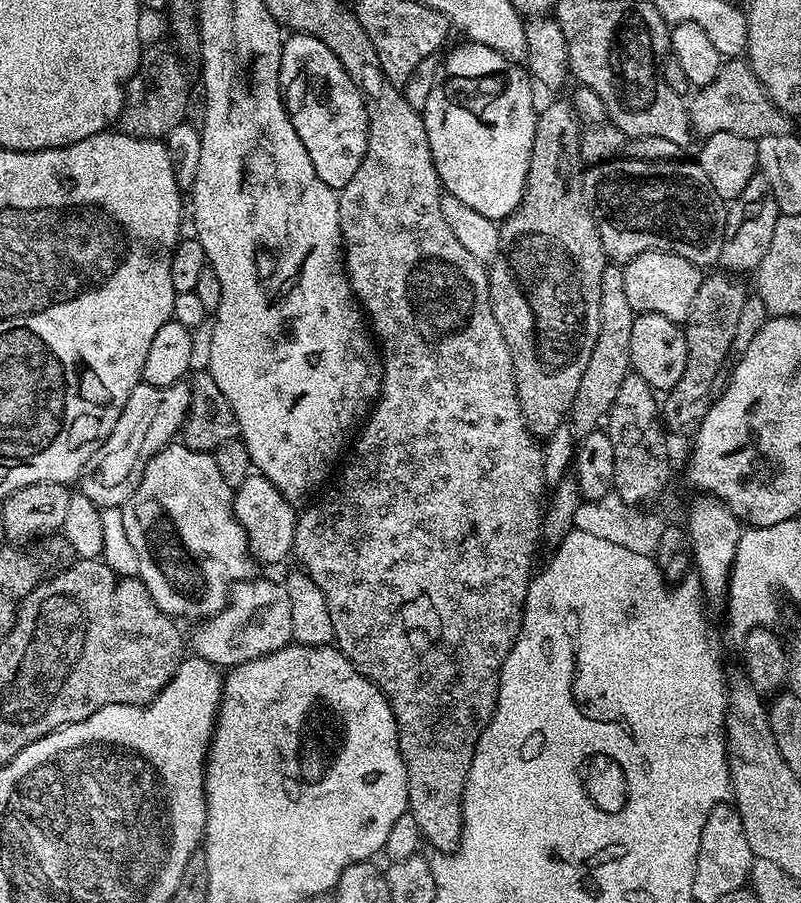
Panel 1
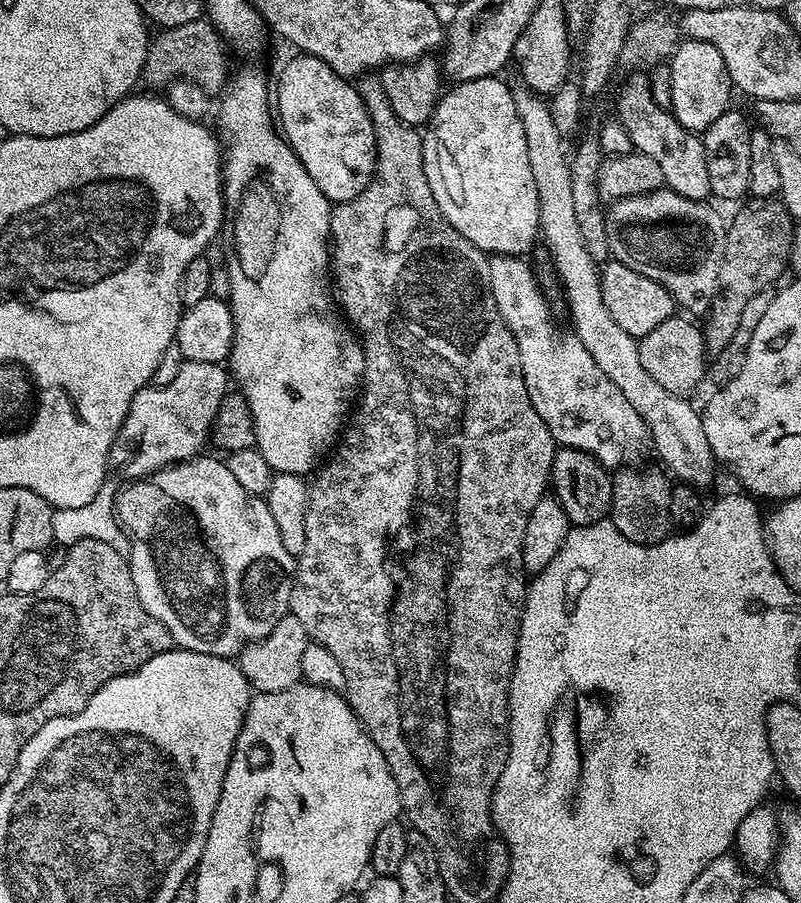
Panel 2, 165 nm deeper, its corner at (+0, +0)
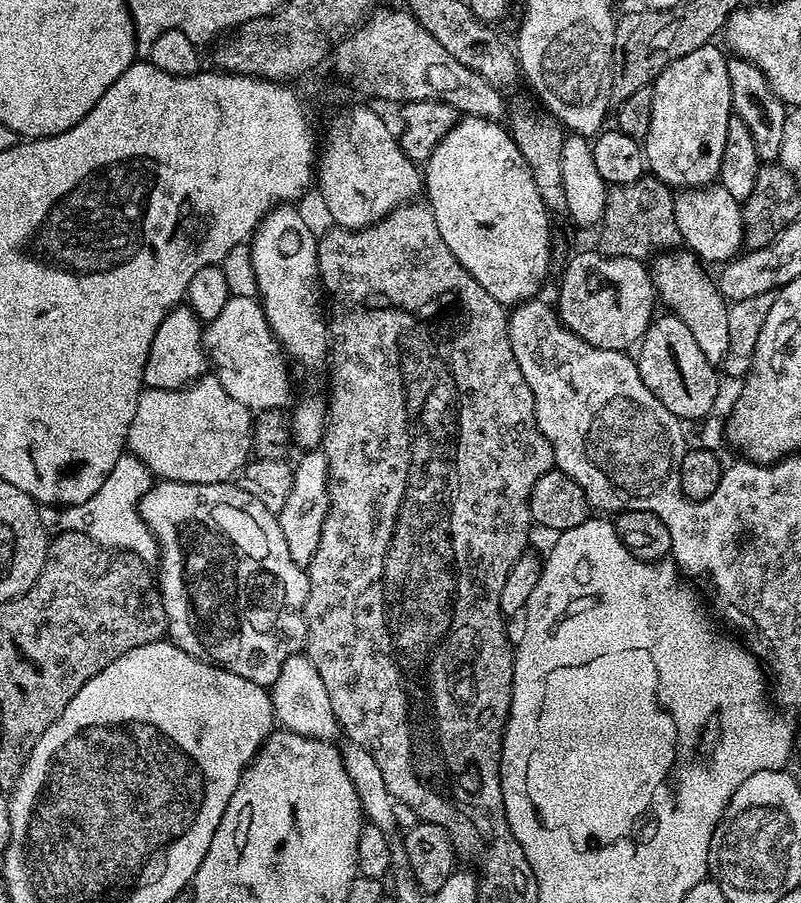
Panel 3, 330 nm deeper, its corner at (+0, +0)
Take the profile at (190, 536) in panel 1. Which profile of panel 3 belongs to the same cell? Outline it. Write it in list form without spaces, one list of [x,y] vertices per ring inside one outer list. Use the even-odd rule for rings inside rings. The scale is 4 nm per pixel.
[[[160,480],[153,483],[152,488],[140,499],[140,517],[146,522],[146,526],[154,534],[156,544],[160,548],[158,557],[158,587],[162,606],[166,610],[168,619],[167,635],[171,643],[177,644],[182,651],[199,660],[206,660],[218,668],[224,668],[228,672],[238,674],[242,678],[250,678],[250,682],[258,682],[265,686],[271,686],[278,678],[278,672],[291,656],[303,653],[308,638],[308,627],[304,617],[304,607],[308,597],[308,574],[305,569],[290,558],[290,549],[286,547],[286,538],[282,538],[282,526],[277,513],[266,510],[258,498],[246,494],[246,490],[240,488],[239,483],[227,484],[183,484],[177,480]]]

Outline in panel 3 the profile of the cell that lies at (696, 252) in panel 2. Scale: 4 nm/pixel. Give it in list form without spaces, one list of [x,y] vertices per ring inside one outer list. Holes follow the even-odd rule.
[[[668,250],[657,255],[651,261],[652,286],[656,289],[656,295],[661,305],[665,304],[667,311],[677,316],[686,327],[690,329],[690,335],[698,347],[702,349],[702,355],[706,362],[713,366],[723,365],[726,358],[726,350],[730,346],[730,318],[728,317],[729,305],[720,290],[716,286],[715,279],[704,273],[705,265],[687,250]]]

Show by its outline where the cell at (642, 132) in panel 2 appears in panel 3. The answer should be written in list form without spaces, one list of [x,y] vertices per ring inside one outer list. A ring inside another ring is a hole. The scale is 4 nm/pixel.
[[[719,183],[677,191],[672,201],[674,222],[680,232],[683,247],[693,252],[701,261],[720,266],[733,259],[745,247],[744,210],[741,201],[730,198],[730,194]]]

